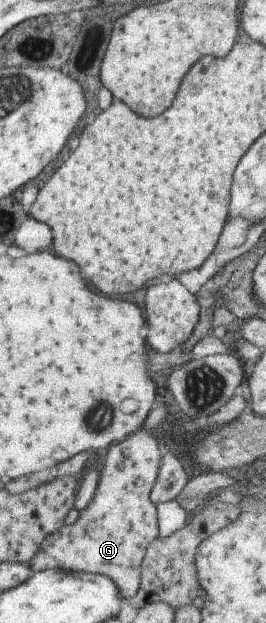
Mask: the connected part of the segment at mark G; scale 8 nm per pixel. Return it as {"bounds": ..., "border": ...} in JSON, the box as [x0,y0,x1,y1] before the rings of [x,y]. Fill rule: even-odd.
{"bounds":[28,384,174,601],"border":[[[157,384],[153,407],[148,411],[148,416],[141,424],[142,427],[123,441],[112,444],[103,452],[94,497],[82,511],[79,511],[78,519],[72,525],[63,525],[58,531],[43,539],[38,552],[28,564],[33,573],[55,568],[68,569],[68,571],[80,570],[83,573],[100,573],[104,577],[110,577],[116,583],[116,589],[122,599],[133,601],[139,590],[140,565],[143,563],[144,553],[148,545],[158,538],[154,504],[149,500],[149,493],[154,486],[157,471],[161,465],[159,439],[160,436],[167,436],[169,419],[174,410],[169,398],[169,392],[166,391],[164,384]]]}

